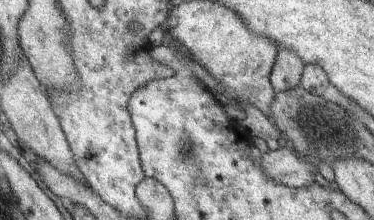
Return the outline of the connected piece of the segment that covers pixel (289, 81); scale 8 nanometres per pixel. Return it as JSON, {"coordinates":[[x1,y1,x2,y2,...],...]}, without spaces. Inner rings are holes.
{"coordinates":[[284,46,280,48,271,74,273,88,276,91,284,91,299,87,305,66,294,50]]}

